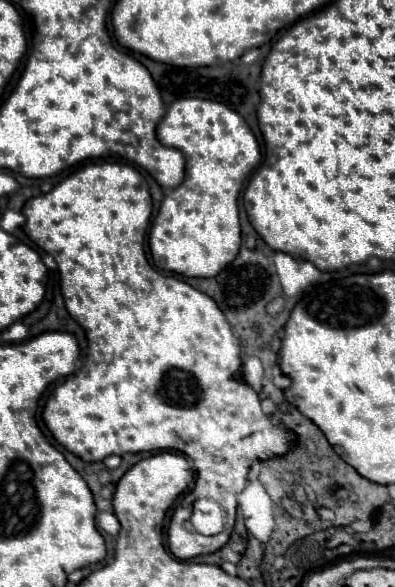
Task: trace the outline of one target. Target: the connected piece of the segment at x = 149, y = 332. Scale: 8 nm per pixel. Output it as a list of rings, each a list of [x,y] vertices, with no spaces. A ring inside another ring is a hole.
[[[126,162],[88,164],[62,180],[52,192],[30,198],[24,204],[22,214],[26,216],[24,232],[28,238],[36,242],[40,250],[54,256],[66,310],[84,328],[88,338],[84,370],[68,376],[48,396],[42,410],[44,424],[58,444],[84,462],[100,462],[106,456],[120,456],[126,452],[176,450],[186,454],[196,470],[192,494],[222,504],[226,510],[226,524],[216,536],[198,534],[188,528],[194,500],[184,500],[170,518],[168,548],[180,560],[220,550],[234,528],[238,506],[236,494],[242,492],[248,480],[246,466],[250,468],[256,458],[286,454],[294,436],[284,428],[274,426],[260,408],[260,396],[248,384],[234,378],[234,372],[242,362],[240,344],[216,302],[186,282],[160,274],[148,264],[144,236],[152,214],[152,200],[146,180]]]

